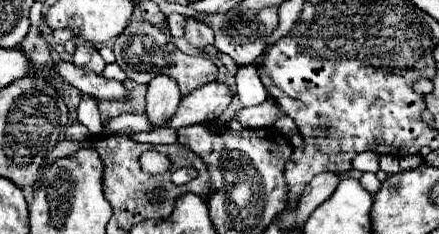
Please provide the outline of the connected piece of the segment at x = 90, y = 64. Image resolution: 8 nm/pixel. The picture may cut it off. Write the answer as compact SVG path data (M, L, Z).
M77 46L73 52L73 64L81 66L85 70L93 70L95 74L101 74L105 68L105 62L101 58L101 54L95 48L89 46Z

